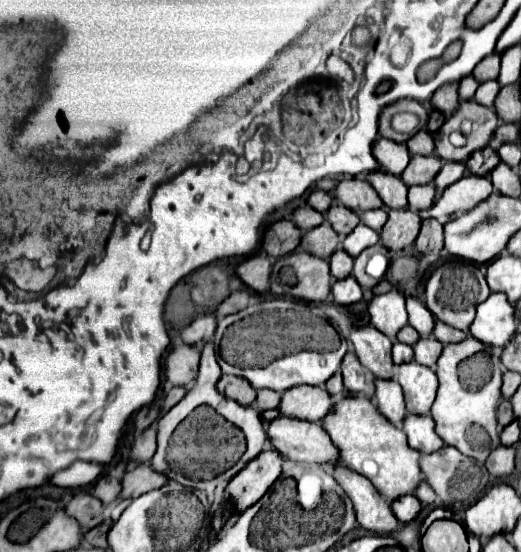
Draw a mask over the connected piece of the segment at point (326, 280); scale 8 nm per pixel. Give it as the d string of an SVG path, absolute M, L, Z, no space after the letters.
M294 252L282 258L286 266L296 272L298 284L288 286L286 294L306 302L324 302L332 290L330 282L330 268L328 262L312 256L308 252Z

